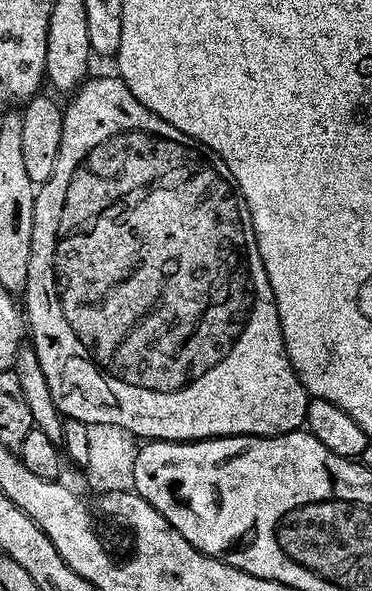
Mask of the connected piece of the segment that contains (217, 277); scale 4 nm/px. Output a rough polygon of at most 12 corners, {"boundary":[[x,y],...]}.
{"boundary":[[120,76],[63,109],[23,294],[62,418],[276,437],[225,160]]}

